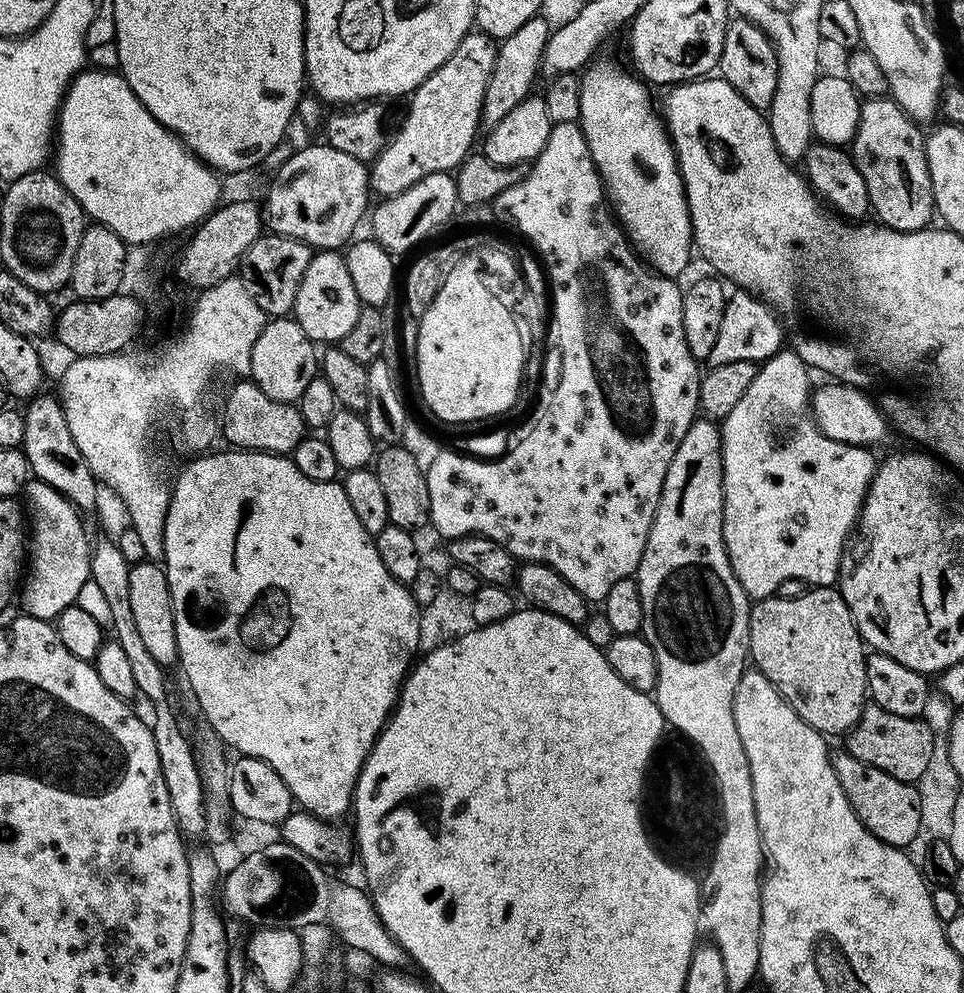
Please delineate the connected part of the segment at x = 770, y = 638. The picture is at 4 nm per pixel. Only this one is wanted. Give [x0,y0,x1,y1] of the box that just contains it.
[748,586,868,738]

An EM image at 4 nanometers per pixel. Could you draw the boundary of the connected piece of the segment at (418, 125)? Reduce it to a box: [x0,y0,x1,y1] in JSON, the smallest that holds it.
[370,76,483,198]

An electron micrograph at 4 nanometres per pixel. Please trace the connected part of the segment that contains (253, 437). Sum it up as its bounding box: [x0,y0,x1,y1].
[222,378,306,454]

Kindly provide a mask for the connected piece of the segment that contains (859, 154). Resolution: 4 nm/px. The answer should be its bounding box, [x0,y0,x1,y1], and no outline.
[850,97,935,232]

